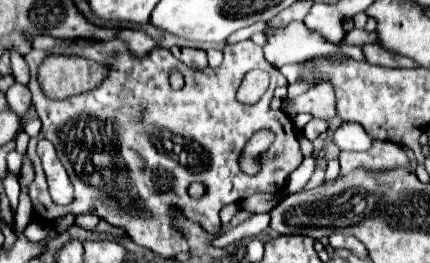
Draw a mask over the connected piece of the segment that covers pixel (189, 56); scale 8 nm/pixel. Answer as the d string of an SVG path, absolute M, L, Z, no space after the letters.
M173 46L171 52L173 52L173 56L177 56L181 62L185 62L185 64L191 66L191 68L199 68L199 70L203 70L203 68L209 66L209 64L207 64L207 54L205 54L205 50L177 48L177 46Z

